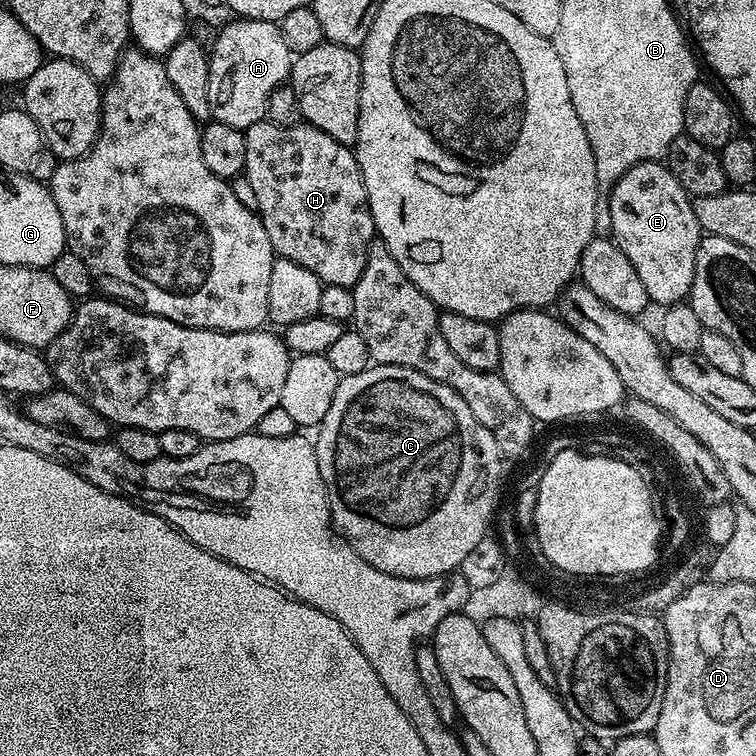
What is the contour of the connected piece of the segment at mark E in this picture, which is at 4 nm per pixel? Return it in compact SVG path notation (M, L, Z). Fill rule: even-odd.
M647 160L622 174L615 186L607 193L606 207L612 223L611 239L630 258L630 266L638 270L638 278L642 278L642 286L646 286L646 294L653 305L667 306L679 304L689 299L694 282L694 262L698 254L698 242L701 238L700 223L694 218L692 209L693 197L674 178L667 163Z

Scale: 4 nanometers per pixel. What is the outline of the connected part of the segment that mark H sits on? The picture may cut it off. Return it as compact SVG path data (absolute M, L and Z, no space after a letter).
M265 118L243 129L243 134L246 138L246 166L242 174L254 190L255 211L262 226L266 226L266 238L270 238L273 253L281 260L306 266L310 274L318 274L323 285L352 289L358 278L362 278L362 270L366 270L368 248L377 239L355 151L347 144L334 142L330 134L322 134L322 130L313 124L303 122L294 126L278 126Z

